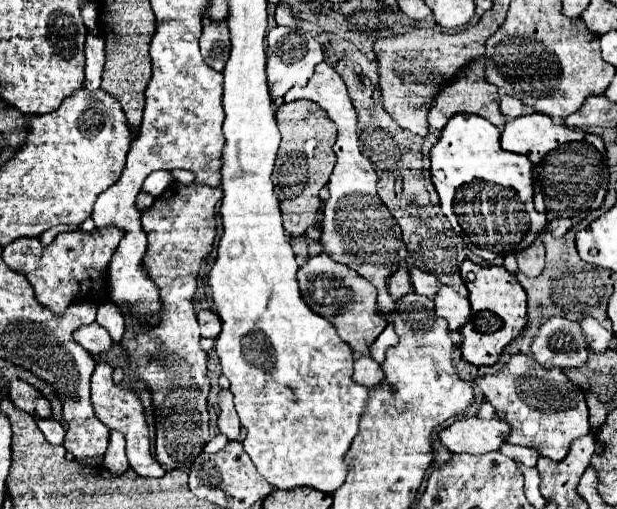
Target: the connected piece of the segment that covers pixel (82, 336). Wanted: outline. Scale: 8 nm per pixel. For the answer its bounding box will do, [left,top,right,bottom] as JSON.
[73,322,112,352]

